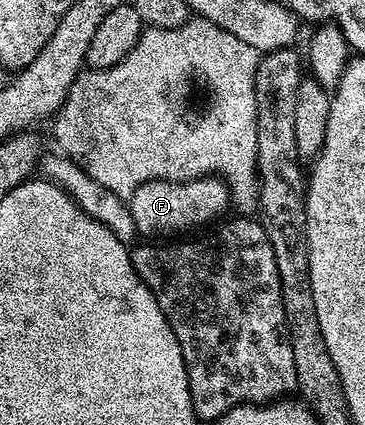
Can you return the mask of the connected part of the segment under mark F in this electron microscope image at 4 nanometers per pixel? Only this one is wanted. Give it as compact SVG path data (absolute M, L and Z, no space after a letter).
M219 177L187 179L184 183L175 183L169 179L155 179L138 185L138 189L126 201L133 215L137 232L144 237L156 237L159 231L184 231L187 227L196 227L199 223L219 220L227 207L230 207L228 186Z

